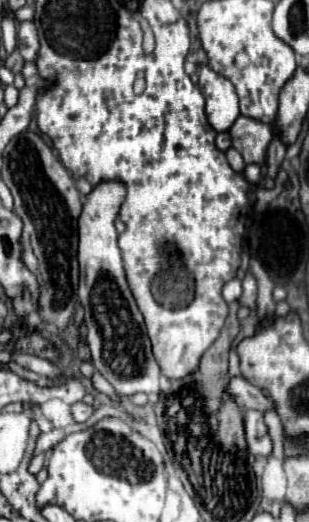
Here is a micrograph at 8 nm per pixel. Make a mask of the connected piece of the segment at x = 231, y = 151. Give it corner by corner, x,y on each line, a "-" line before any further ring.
230,147
225,152
225,156
227,158
228,163
232,167
232,169
237,173
242,173
246,164
242,158
241,154
233,147

